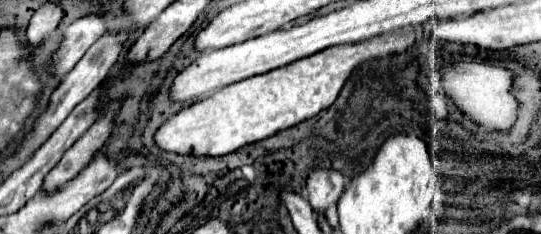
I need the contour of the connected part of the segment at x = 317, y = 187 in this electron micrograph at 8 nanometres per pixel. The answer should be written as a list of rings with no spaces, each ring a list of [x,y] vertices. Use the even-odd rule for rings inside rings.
[[[314,168],[308,176],[310,206],[316,212],[326,212],[326,208],[340,198],[344,190],[344,176],[334,168]]]

